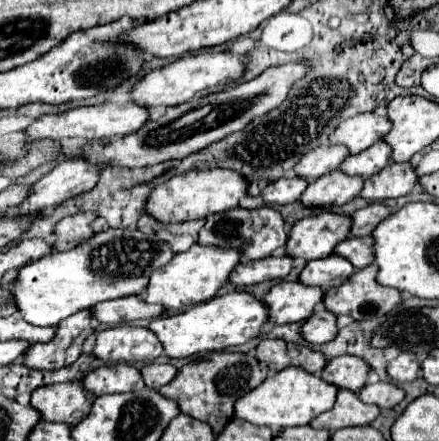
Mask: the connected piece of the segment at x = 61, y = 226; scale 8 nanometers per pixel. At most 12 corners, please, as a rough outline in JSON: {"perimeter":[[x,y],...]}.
{"perimeter":[[76,213],[54,227],[54,251],[74,249],[92,235],[96,215]]}

